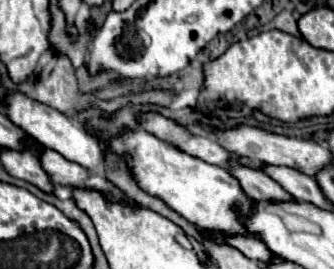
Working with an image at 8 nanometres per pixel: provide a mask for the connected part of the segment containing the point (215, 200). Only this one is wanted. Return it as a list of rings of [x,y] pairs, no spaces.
[[[143,128],[133,130],[133,132],[125,130],[125,134],[119,136],[119,138],[113,138],[109,142],[109,146],[115,152],[127,156],[127,162],[129,162],[139,186],[145,192],[149,192],[153,196],[159,196],[163,202],[167,202],[167,206],[171,206],[175,212],[185,216],[191,224],[199,226],[201,230],[219,232],[219,234],[225,234],[225,236],[251,236],[251,238],[255,238],[255,234],[251,234],[247,230],[245,222],[253,214],[257,202],[253,198],[249,198],[245,194],[245,190],[241,190],[241,184],[237,182],[237,178],[233,178],[233,174],[227,168],[219,168],[219,166],[207,164],[207,162],[203,162],[199,158],[193,158],[193,156],[177,150],[175,146],[167,146],[163,140],[159,140],[157,136],[145,132]]]

